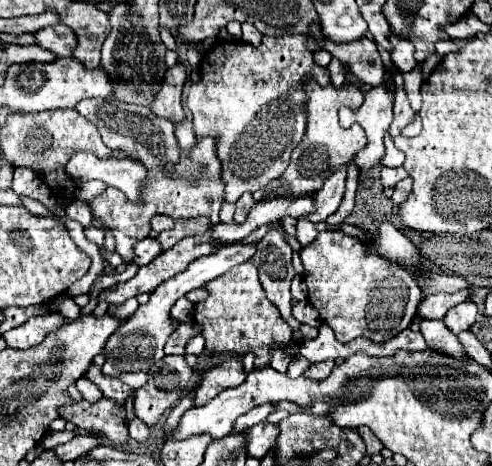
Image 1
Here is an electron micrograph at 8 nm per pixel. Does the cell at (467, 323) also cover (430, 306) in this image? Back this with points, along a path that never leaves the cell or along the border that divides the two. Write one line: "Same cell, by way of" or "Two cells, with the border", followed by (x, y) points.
Two cells, with the border (443, 320), (445, 318), (445, 315), (453, 307), (456, 307), (459, 303), (463, 303), (463, 301), (470, 300)

